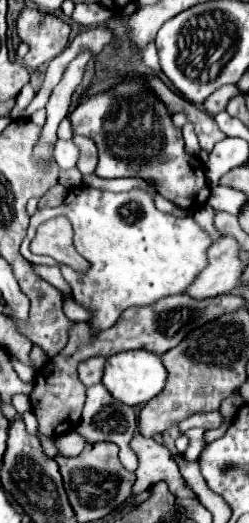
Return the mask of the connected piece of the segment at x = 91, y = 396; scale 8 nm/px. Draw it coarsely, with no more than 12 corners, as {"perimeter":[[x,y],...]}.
{"perimeter":[[104,385],[86,391],[74,429],[86,443],[112,441],[120,461],[136,471],[130,439],[136,409],[110,397]]}

